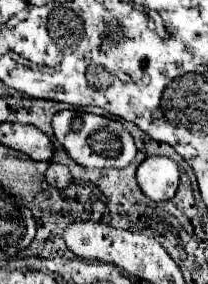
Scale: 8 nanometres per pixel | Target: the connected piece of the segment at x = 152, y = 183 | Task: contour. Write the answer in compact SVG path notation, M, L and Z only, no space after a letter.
M151 155L137 167L137 185L151 201L167 201L179 185L179 167L169 157Z

